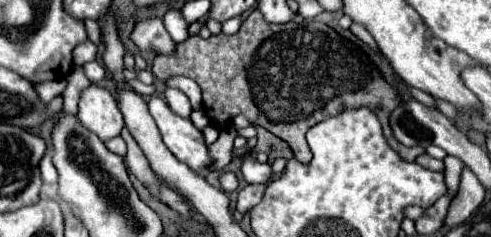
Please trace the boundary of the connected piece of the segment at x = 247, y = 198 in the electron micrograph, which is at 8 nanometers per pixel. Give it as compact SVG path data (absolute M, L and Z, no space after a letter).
M254 184L254 186L246 186L246 188L242 188L240 192L238 192L238 206L236 206L236 210L240 212L240 214L246 214L246 212L250 212L256 204L260 204L260 200L262 200L262 196L264 196L264 184Z

